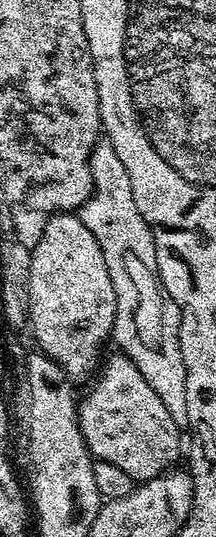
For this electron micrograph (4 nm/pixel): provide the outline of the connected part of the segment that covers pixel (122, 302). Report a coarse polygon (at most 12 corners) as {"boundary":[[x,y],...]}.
{"boundary":[[108,143],[80,216],[116,291],[113,344],[188,423],[182,313]]}

